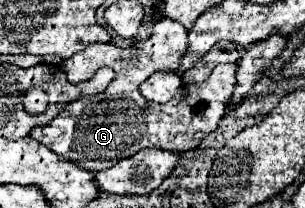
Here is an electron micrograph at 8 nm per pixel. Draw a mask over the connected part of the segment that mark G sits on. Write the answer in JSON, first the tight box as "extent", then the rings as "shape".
{"extent":[28,18,236,172],"shape":[[[170,18],[158,20],[150,38],[136,42],[130,48],[120,48],[116,44],[86,46],[82,52],[62,62],[68,82],[78,84],[90,80],[104,66],[114,70],[114,80],[108,84],[104,94],[72,102],[64,116],[56,116],[50,124],[34,128],[28,136],[68,160],[90,164],[84,166],[90,172],[100,172],[108,168],[104,162],[130,158],[148,146],[158,146],[170,152],[188,152],[198,148],[204,136],[214,132],[220,118],[224,116],[226,104],[236,84],[236,64],[220,64],[212,70],[206,82],[180,86],[178,96],[166,104],[146,104],[146,98],[140,94],[140,84],[150,74],[158,70],[176,72],[176,66],[180,66],[180,54],[184,54],[184,50],[188,50],[188,30]]]}

